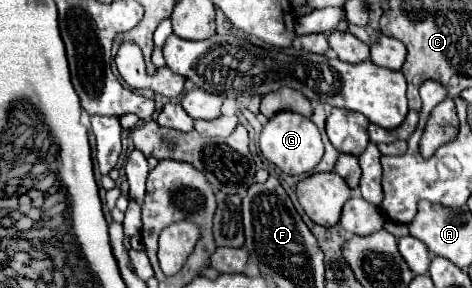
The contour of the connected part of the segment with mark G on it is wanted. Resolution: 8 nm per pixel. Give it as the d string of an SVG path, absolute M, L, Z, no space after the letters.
M280 112L264 124L260 134L260 150L266 160L276 164L286 174L308 174L318 166L324 156L320 130L310 118L304 118L296 112Z

